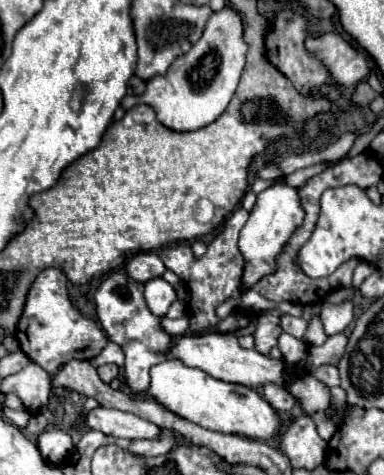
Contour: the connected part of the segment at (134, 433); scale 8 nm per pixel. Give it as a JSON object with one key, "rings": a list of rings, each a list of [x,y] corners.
{"rings":[[[95,408],[87,414],[87,426],[99,430],[103,434],[113,434],[115,438],[127,440],[141,440],[141,438],[159,438],[161,430],[153,422],[147,422],[131,412],[123,410],[109,410],[109,408]]]}

